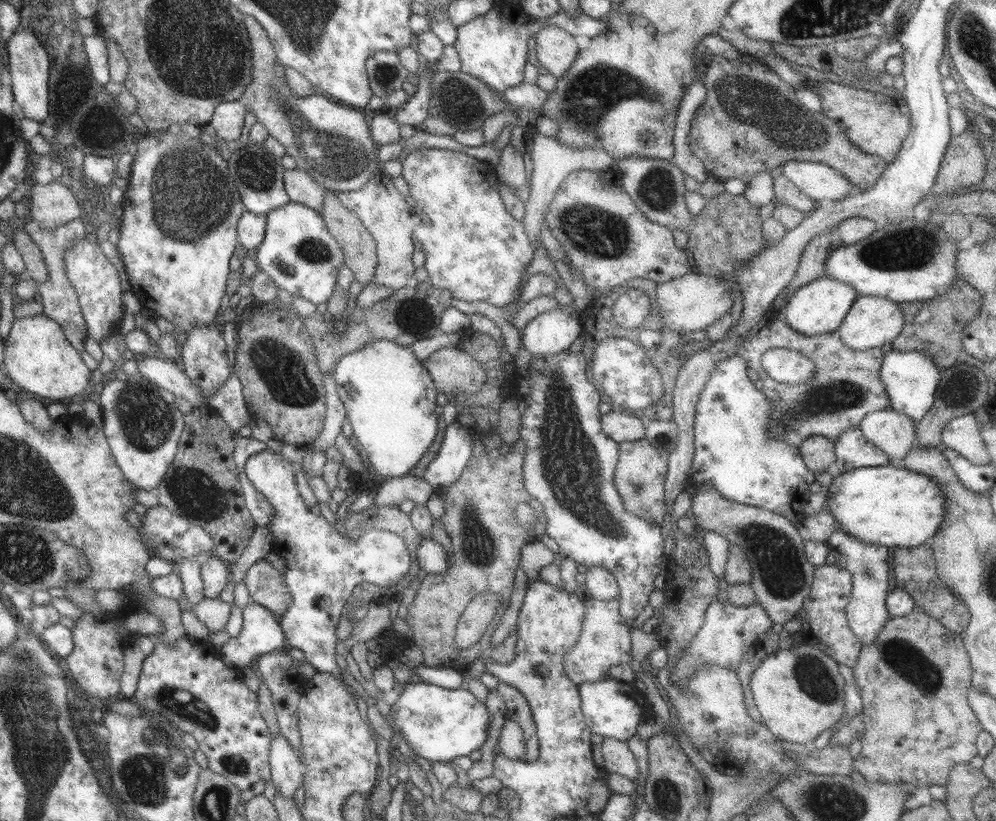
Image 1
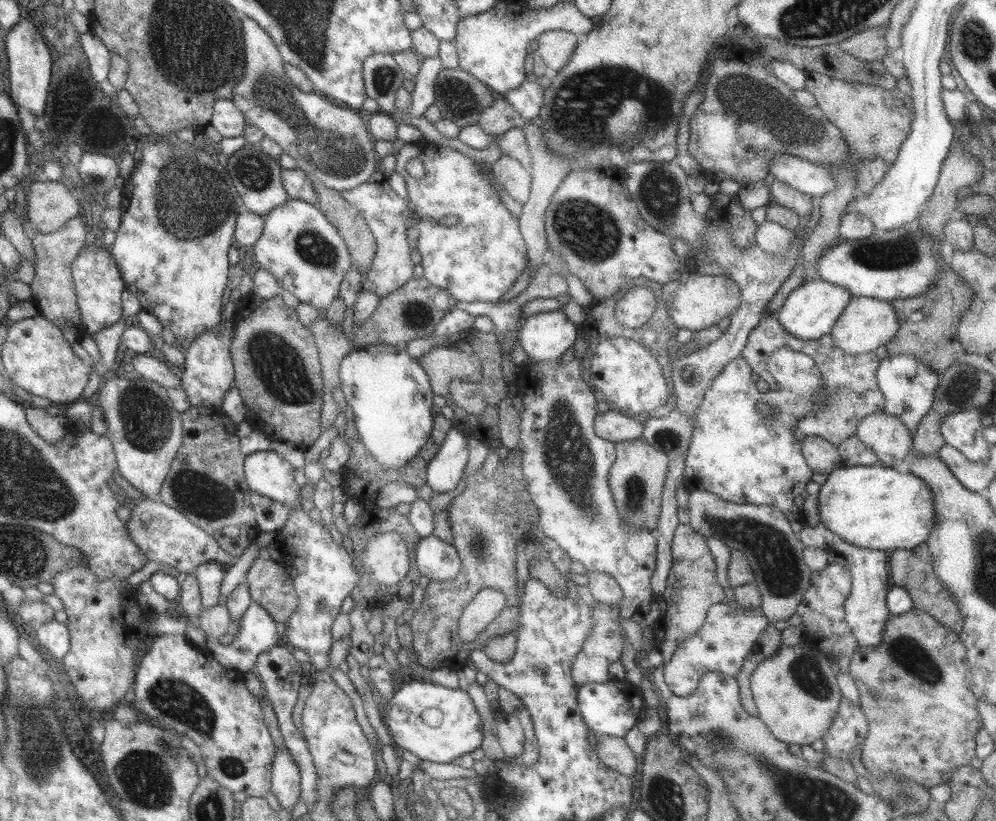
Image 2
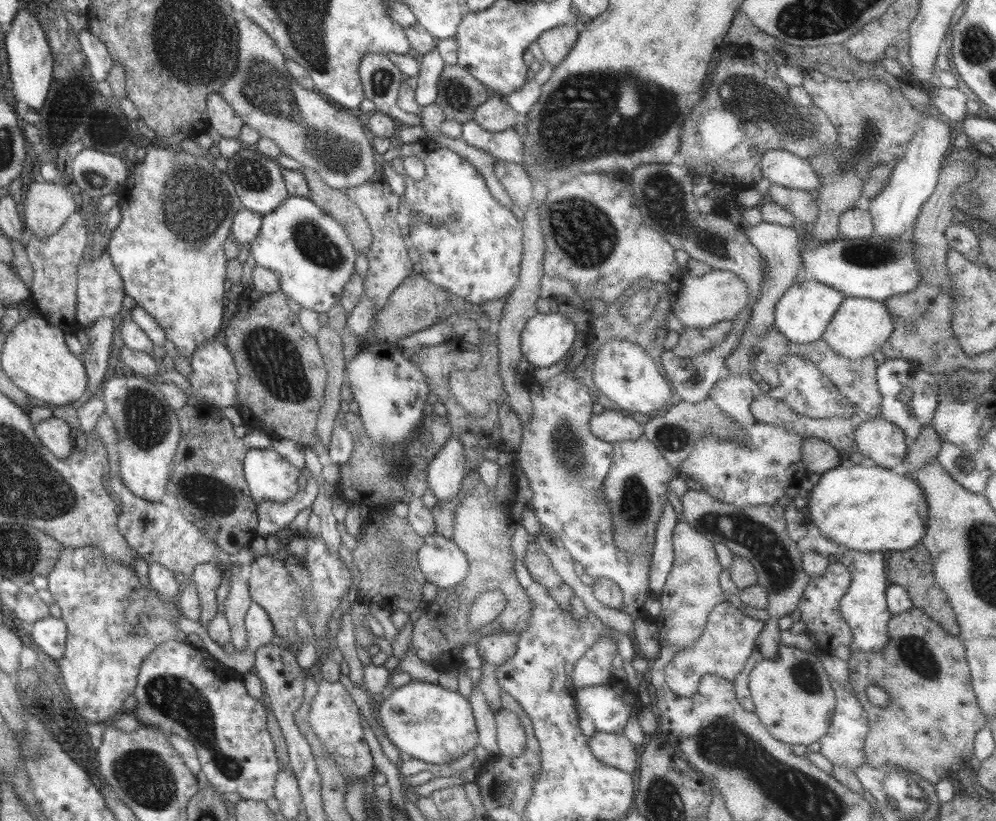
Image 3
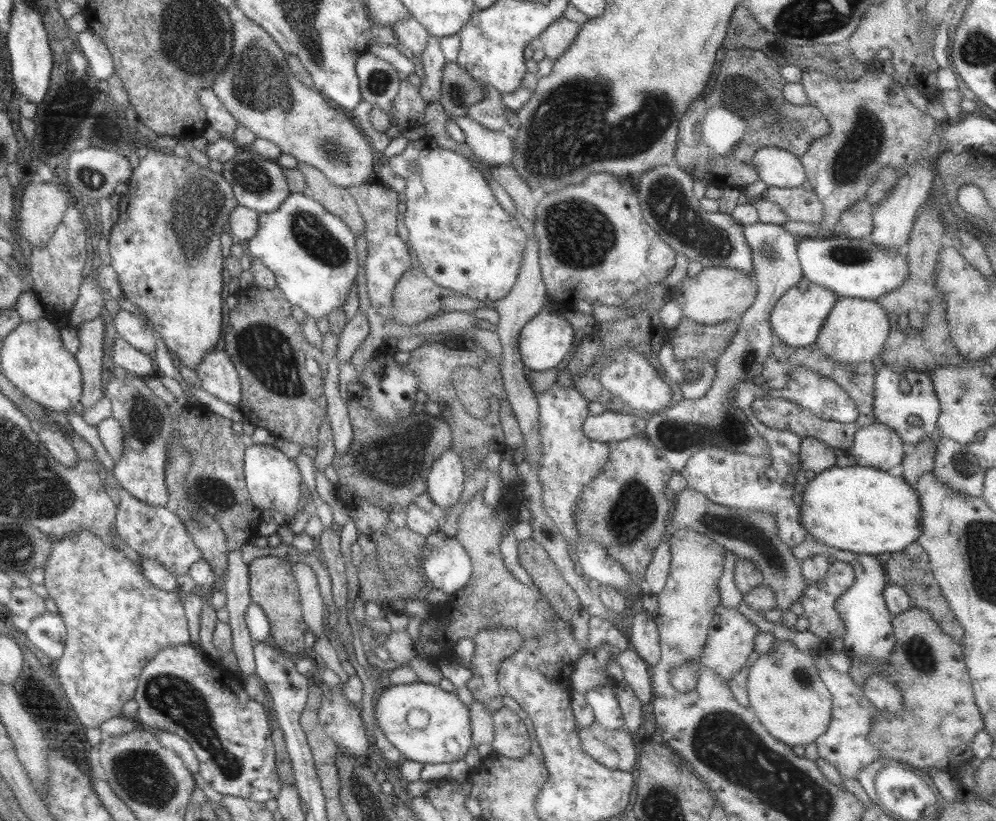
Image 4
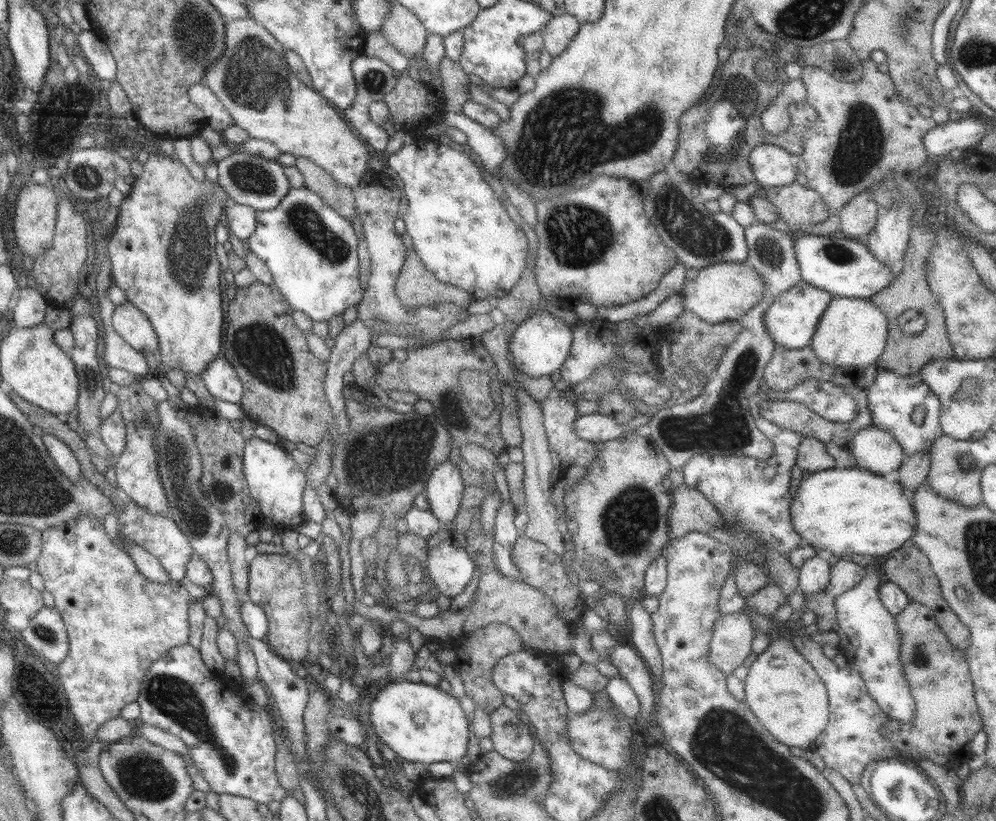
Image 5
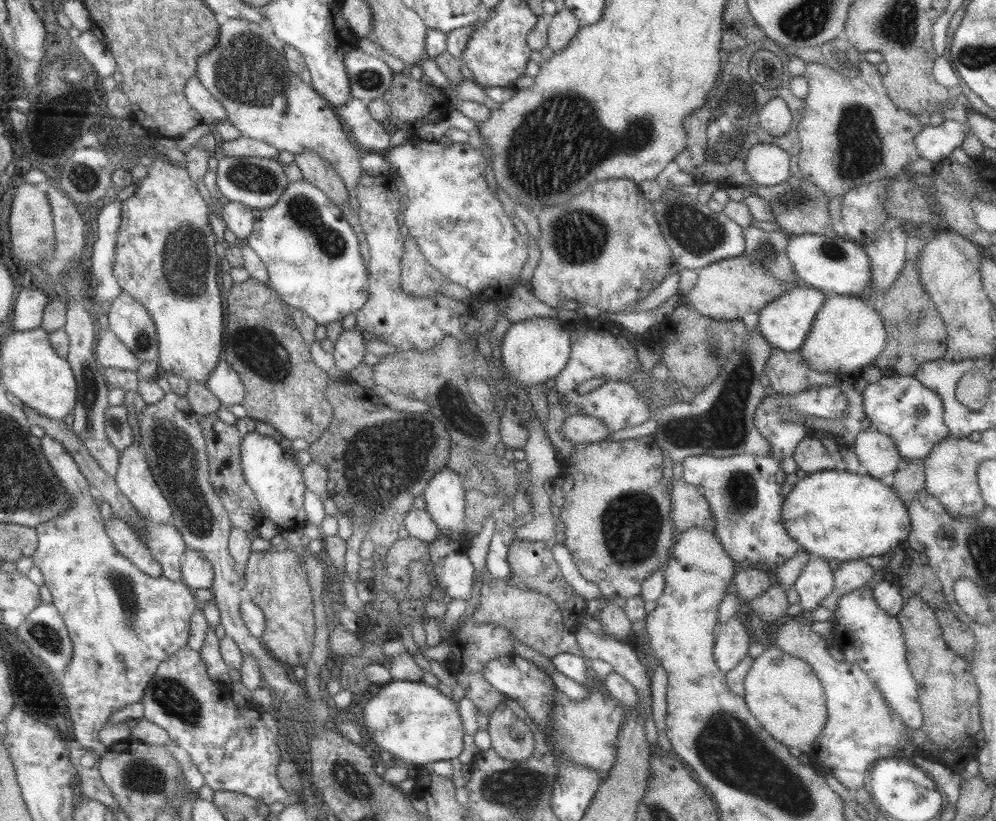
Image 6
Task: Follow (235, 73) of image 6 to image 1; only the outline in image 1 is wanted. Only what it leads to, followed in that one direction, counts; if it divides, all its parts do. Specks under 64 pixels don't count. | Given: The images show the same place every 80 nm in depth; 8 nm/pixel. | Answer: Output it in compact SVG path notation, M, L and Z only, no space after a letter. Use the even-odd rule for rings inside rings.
M243 15L251 51L251 80L244 86L239 101L253 112L268 137L275 138L292 156L296 168L305 171L326 190L351 192L359 190L376 176L380 163L375 153L377 144L371 139L363 114L352 107L325 98L318 93L297 96L286 81L278 79L276 54L262 26L252 17Z

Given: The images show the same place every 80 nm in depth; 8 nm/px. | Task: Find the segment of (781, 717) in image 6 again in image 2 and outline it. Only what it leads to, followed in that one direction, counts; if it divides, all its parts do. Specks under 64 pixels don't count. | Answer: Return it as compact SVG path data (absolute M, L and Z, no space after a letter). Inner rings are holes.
M783 645L775 655L764 658L750 676L750 691L757 717L771 734L786 745L805 746L821 738L839 708L841 694L835 673L827 659L831 658L810 645Z

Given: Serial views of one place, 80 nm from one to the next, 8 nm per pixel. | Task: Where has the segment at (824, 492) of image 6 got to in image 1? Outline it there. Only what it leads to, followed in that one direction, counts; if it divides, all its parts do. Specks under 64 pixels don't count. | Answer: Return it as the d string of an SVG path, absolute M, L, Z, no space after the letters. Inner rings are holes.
M889 464L857 468L833 476L831 484L827 486L824 506L835 519L837 529L854 536L863 544L907 548L927 544L930 536L938 529L944 511L944 496L931 479L905 468L893 468Z

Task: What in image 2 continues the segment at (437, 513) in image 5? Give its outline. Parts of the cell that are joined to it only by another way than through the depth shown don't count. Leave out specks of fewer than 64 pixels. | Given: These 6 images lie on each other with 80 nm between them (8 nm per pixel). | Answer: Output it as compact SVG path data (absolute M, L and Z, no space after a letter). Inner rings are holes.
M451 427L435 456L428 462L426 484L439 494L453 491L463 477L467 462L467 437Z

